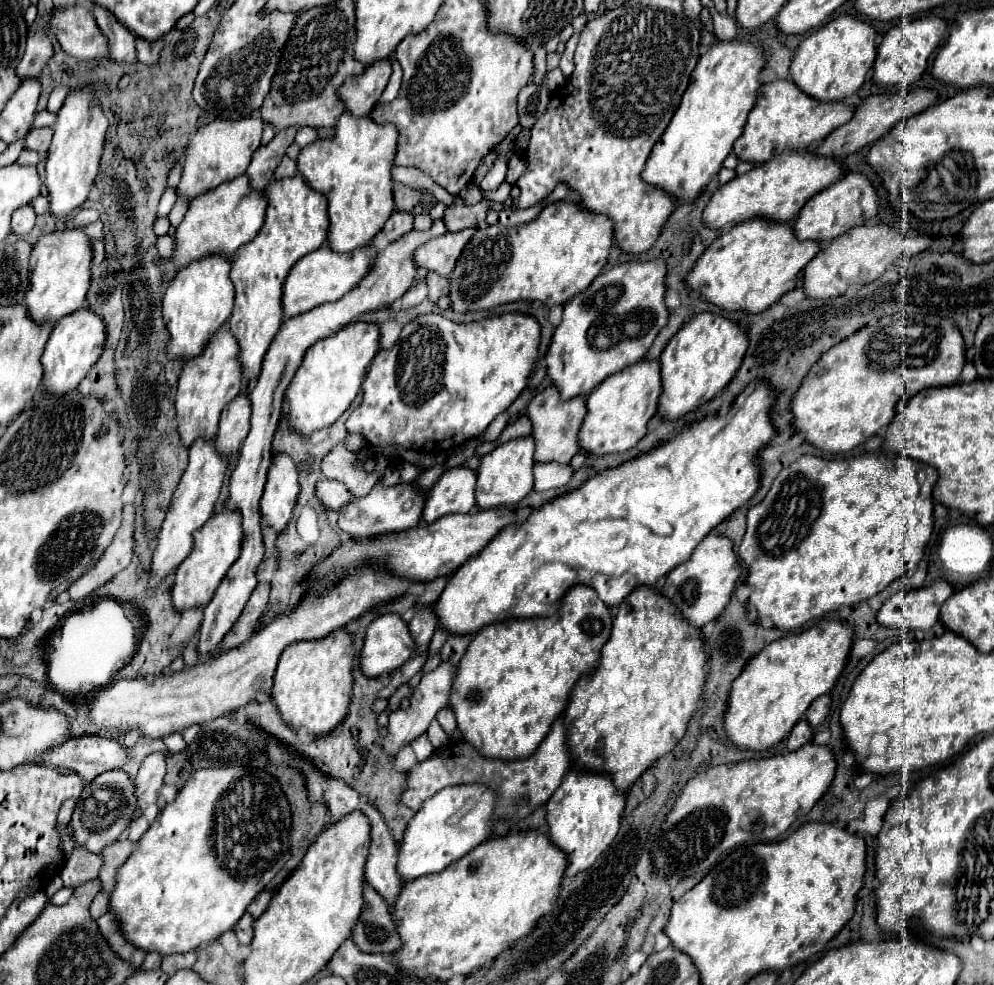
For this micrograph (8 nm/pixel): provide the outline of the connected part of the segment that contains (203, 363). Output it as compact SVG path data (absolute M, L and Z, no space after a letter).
M222 327L208 343L208 347L196 359L184 363L178 393L176 393L176 419L178 433L184 447L192 447L198 439L214 439L218 433L218 421L228 403L242 389L242 369L238 361L238 341L228 327Z

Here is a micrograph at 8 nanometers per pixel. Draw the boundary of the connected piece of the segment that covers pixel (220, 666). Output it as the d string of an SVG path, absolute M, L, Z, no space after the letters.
M364 569L364 573L356 573L356 577L348 577L348 581L340 581L336 589L328 589L324 597L308 597L308 601L300 601L288 613L260 627L248 643L224 651L220 657L202 661L190 669L184 667L180 673L160 675L152 685L146 679L120 679L96 691L94 699L86 701L92 707L92 719L108 731L138 729L146 737L166 737L174 731L184 731L190 725L202 725L224 713L232 713L252 701L258 691L270 693L278 657L288 645L322 639L352 619L358 619L378 603L402 597L410 585L412 581L380 577L380 573L372 573L372 569Z

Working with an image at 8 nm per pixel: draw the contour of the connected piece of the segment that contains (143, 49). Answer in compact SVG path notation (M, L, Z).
M136 39L136 49L138 49L138 61L144 65L156 65L160 51L164 47L164 41L156 41L156 43L148 43L144 39Z

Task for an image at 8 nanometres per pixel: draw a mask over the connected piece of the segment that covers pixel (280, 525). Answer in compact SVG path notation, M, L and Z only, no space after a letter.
M274 455L272 465L268 469L266 489L260 501L262 523L272 527L276 533L282 533L292 517L292 509L298 499L298 471L294 461L286 455Z

